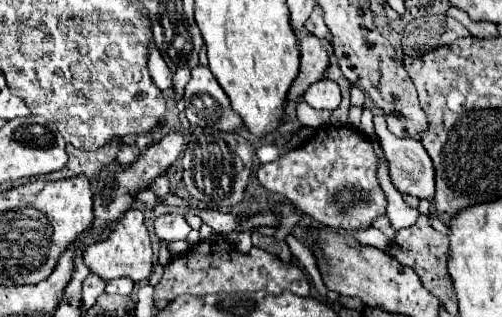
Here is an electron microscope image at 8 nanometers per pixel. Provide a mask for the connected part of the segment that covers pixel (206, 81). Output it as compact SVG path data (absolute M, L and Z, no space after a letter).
M201 65L191 71L191 79L185 87L185 115L191 125L211 127L225 133L235 133L243 125L217 79Z

